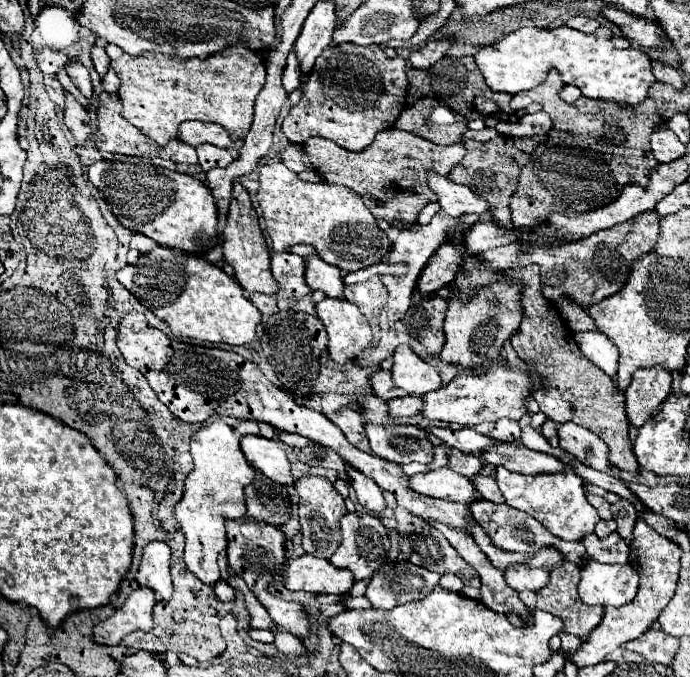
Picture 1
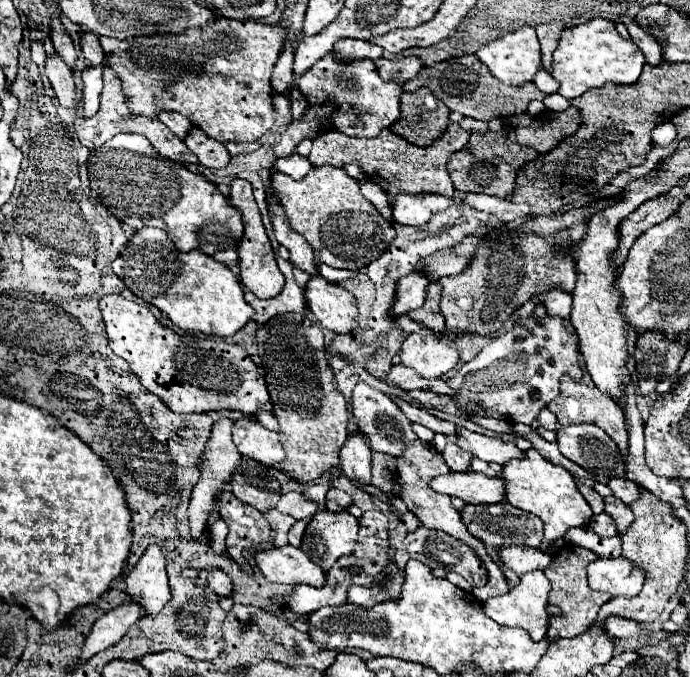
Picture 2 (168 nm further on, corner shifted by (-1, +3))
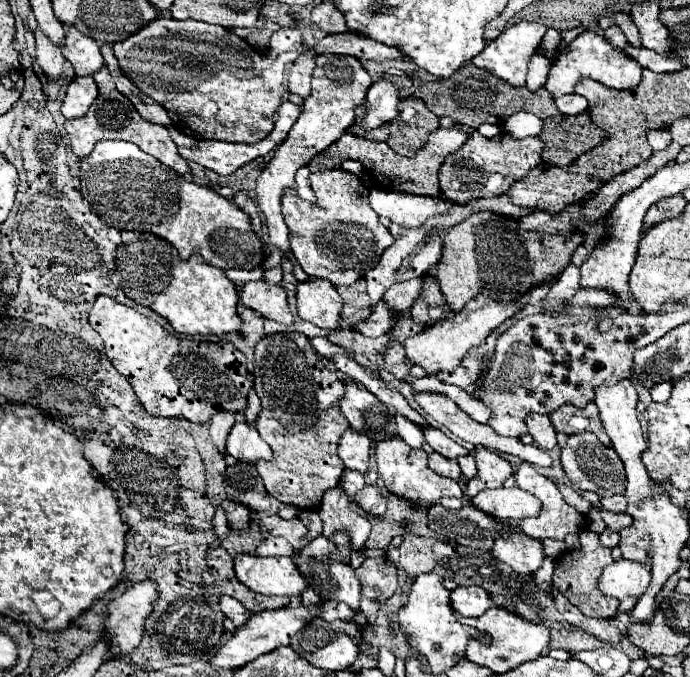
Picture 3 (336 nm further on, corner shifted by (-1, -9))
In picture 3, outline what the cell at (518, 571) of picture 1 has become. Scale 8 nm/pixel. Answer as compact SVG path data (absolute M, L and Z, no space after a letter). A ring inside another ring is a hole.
M510 526L510 528L512 528L510 536L502 536L496 540L496 548L492 550L492 556L498 562L508 564L514 572L522 576L530 576L540 568L544 560L542 544L540 540L520 532L518 526Z

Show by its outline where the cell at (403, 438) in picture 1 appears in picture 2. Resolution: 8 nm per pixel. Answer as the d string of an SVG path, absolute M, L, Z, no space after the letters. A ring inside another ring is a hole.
M358 382L352 390L352 414L356 416L358 428L364 432L364 436L370 440L370 448L390 454L390 456L400 456L404 452L404 444L410 444L416 440L416 434L410 428L410 420L404 416L404 412L380 390L368 386L366 382Z

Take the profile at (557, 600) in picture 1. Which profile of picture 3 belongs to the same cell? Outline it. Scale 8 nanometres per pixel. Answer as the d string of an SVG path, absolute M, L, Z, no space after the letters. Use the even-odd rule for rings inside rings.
M592 530L580 532L578 538L582 544L580 550L568 550L556 558L556 570L554 570L552 586L554 586L554 590L564 594L574 606L578 606L582 614L594 616L594 618L612 618L612 616L616 616L620 602L614 598L602 596L602 592L598 592L598 584L596 584L604 566L614 562L610 556L610 548L604 548L598 542L598 534Z

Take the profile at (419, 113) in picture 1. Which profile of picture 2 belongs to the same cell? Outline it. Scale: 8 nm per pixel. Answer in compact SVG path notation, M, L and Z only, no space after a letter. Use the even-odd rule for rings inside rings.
M428 88L404 92L400 96L400 120L390 130L410 144L430 146L444 132L444 128L432 124L432 98Z

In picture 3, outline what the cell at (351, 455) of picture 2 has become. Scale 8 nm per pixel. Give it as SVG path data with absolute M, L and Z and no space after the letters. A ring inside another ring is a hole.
M350 428L342 434L338 444L338 456L348 470L358 470L360 474L368 472L368 454L370 454L370 438Z

